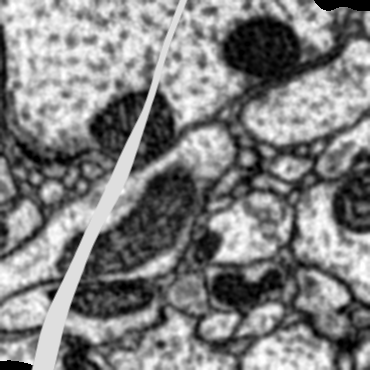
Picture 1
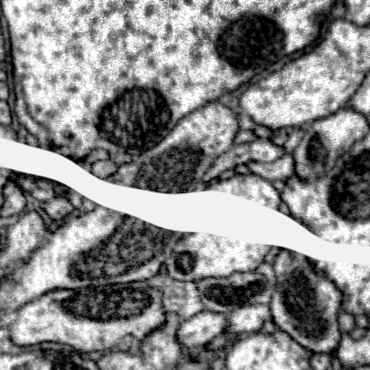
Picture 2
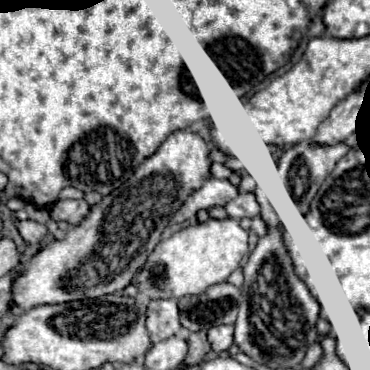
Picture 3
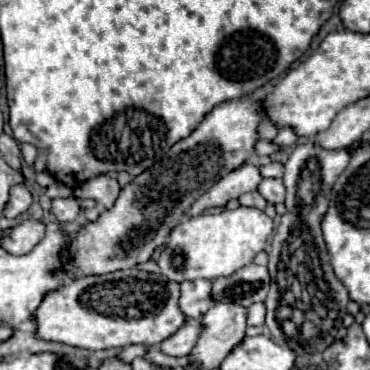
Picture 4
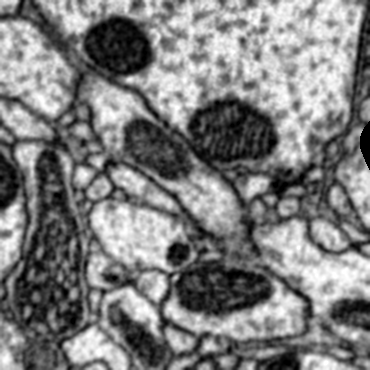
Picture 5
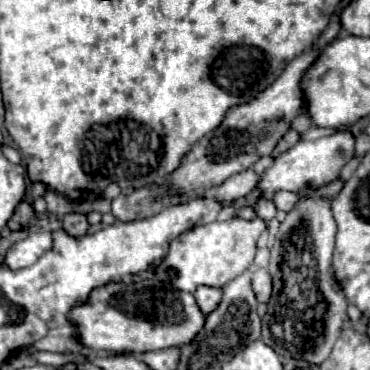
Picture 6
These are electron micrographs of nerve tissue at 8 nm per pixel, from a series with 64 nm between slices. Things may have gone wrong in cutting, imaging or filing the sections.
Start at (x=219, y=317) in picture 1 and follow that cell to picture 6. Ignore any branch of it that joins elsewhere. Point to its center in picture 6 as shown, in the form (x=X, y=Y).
(x=164, y=362)

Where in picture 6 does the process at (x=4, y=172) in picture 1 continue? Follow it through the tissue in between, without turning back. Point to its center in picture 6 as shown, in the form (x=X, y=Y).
(x=24, y=213)

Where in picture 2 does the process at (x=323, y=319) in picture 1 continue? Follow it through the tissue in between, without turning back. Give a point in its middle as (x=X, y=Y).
(x=304, y=308)

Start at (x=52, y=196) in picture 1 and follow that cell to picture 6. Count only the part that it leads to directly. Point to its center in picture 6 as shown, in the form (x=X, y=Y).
(x=74, y=224)

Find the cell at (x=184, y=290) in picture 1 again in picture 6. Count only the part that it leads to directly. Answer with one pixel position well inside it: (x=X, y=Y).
(x=208, y=298)

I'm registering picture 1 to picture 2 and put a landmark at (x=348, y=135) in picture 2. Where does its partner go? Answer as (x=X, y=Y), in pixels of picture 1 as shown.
(x=362, y=151)

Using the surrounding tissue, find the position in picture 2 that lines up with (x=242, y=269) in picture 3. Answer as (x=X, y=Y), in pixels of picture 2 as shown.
(x=268, y=263)

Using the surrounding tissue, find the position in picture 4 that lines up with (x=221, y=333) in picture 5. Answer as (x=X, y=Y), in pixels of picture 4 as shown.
(x=131, y=343)

